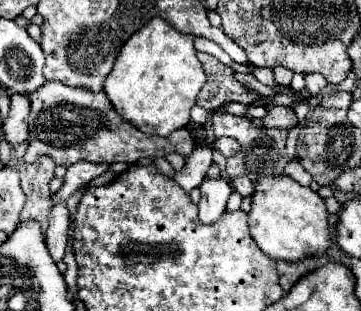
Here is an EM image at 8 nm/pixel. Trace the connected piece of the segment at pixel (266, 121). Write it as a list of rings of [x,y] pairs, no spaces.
[[[269,104],[268,116],[262,118],[262,124],[268,128],[284,128],[290,130],[298,124],[298,118],[294,111],[287,106]]]

